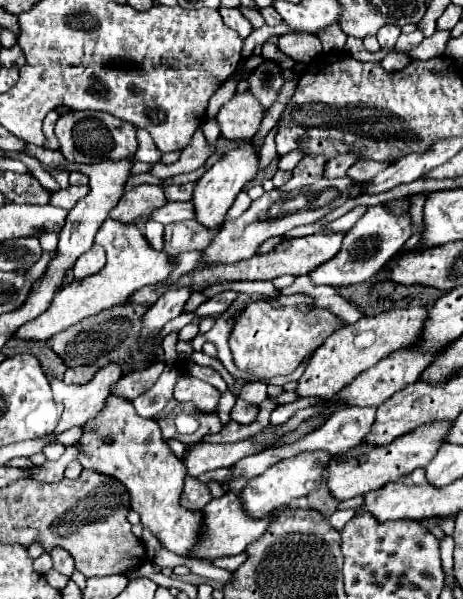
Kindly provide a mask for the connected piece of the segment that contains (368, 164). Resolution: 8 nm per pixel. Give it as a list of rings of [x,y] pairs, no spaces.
[[[361,160],[351,166],[347,176],[356,182],[367,182],[389,166],[388,162],[375,162],[373,160]]]

